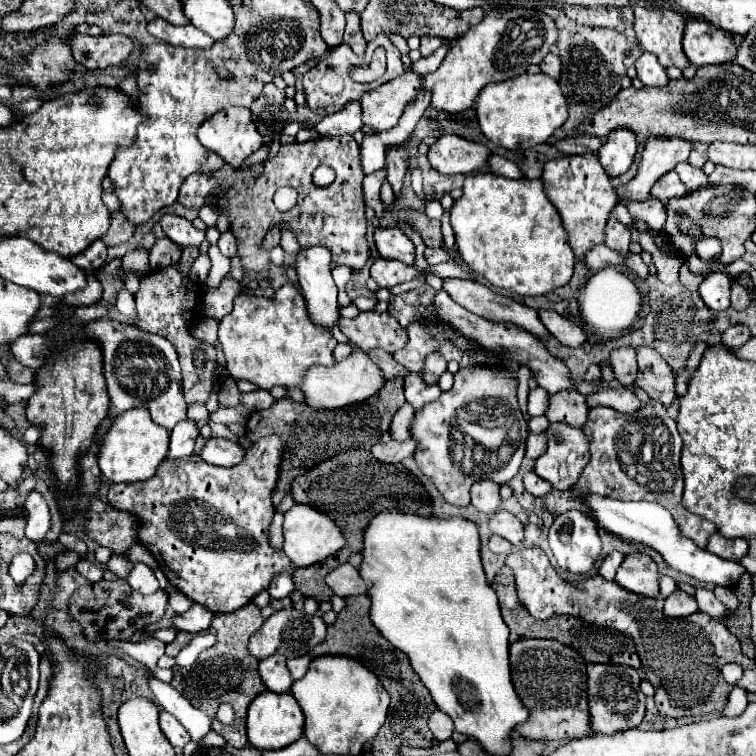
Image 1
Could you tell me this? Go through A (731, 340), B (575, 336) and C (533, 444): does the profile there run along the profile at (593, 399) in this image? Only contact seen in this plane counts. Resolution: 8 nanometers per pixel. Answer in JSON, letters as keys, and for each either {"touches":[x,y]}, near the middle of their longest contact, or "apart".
{"A":"apart","B":"apart","C":"apart"}

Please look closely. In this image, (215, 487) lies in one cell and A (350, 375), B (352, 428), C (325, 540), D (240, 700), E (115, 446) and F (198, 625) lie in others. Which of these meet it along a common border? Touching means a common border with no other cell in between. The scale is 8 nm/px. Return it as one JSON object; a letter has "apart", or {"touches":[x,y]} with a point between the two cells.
{"A":"apart","B":{"touches":[281,462]},"C":{"touches":[290,558]},"D":{"touches":[233,610]},"E":{"touches":[143,480]},"F":{"touches":[204,607]}}

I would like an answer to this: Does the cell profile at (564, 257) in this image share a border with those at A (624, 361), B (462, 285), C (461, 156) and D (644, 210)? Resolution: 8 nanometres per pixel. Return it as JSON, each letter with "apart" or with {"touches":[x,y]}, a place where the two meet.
{"A":"apart","B":{"touches":[505,292]},"C":{"touches":[478,171]},"D":"apart"}

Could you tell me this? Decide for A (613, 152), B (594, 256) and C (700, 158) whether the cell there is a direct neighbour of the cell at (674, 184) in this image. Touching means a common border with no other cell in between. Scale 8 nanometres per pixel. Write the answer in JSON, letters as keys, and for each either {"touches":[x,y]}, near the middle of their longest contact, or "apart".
{"A":"apart","B":"apart","C":"apart"}

